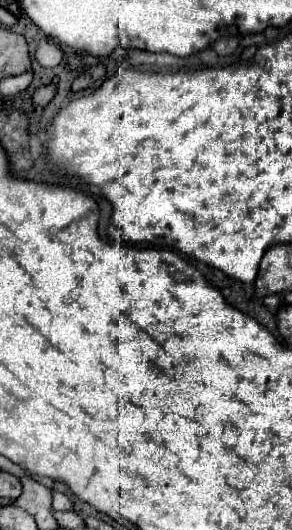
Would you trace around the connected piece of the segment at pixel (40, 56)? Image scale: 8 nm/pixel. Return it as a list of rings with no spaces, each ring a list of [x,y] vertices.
[[[42,38],[38,42],[38,50],[36,50],[38,64],[42,64],[46,68],[54,68],[62,62],[62,58],[64,58],[64,52],[54,42],[50,42],[48,38]]]

